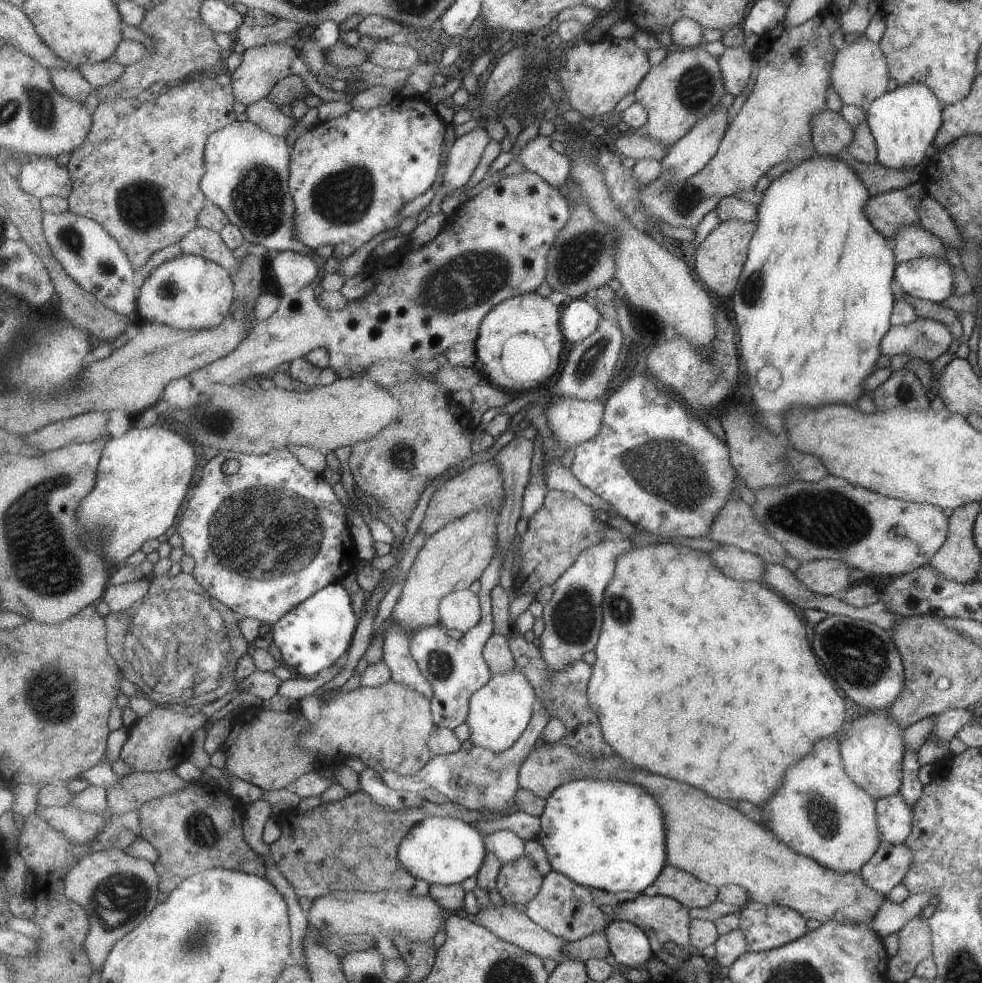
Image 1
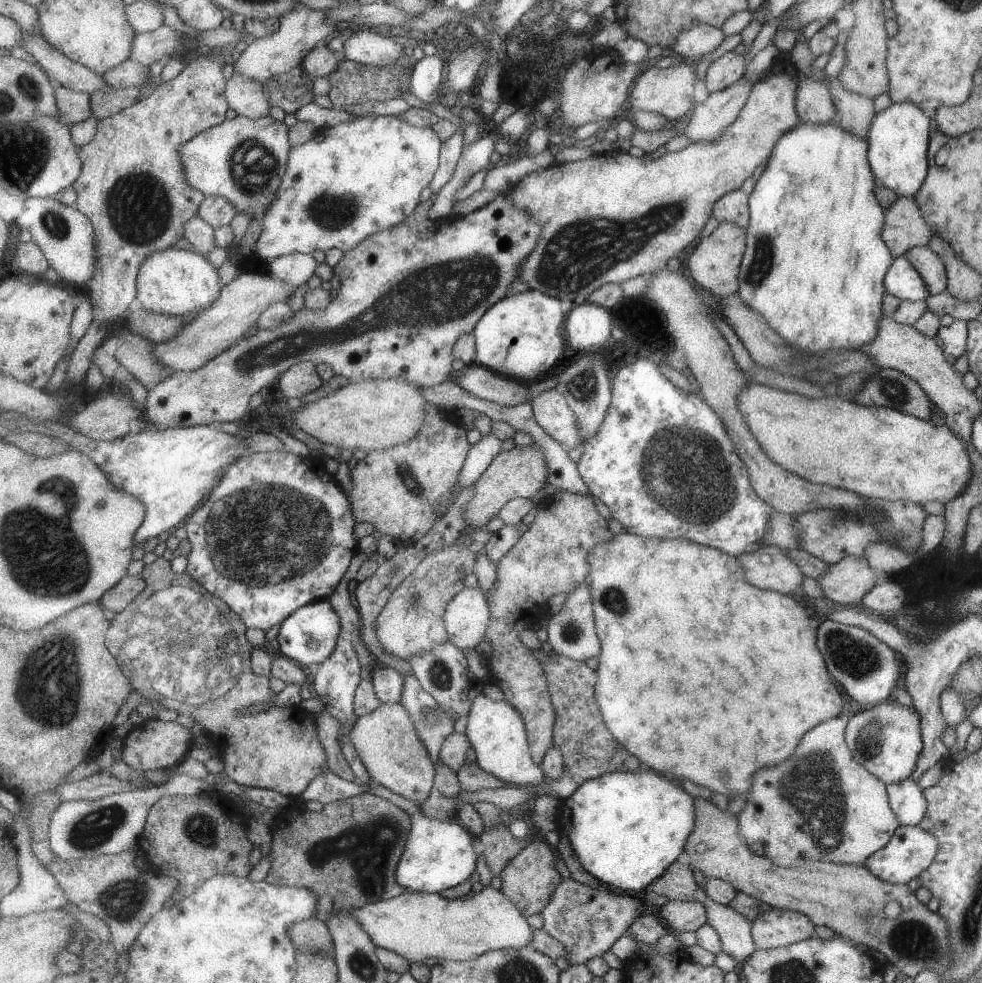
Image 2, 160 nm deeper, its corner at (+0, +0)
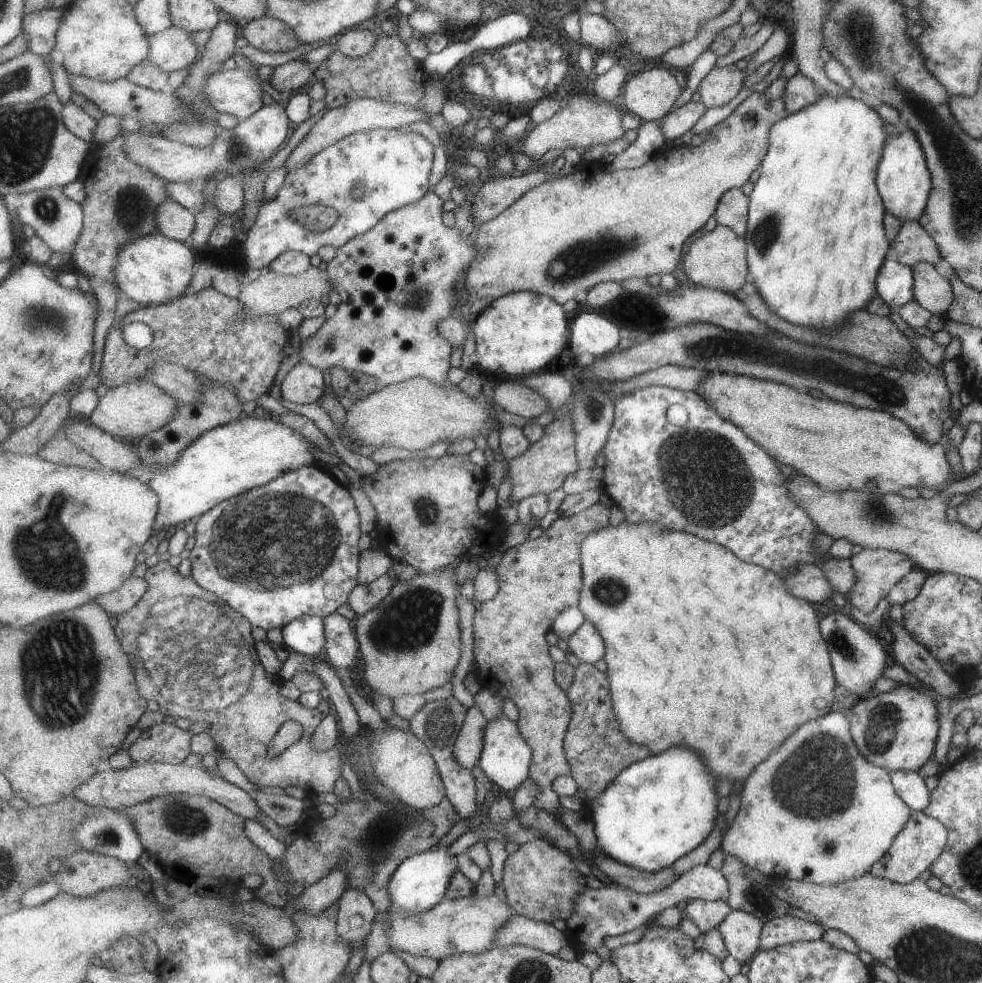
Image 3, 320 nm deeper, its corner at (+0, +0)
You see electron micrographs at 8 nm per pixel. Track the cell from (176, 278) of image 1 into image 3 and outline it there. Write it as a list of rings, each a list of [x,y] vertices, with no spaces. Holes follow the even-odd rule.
[[[161,232],[153,233],[129,243],[128,247],[120,252],[120,259],[117,261],[116,266],[116,282],[122,293],[122,297],[132,298],[137,302],[143,302],[145,305],[163,305],[171,302],[169,300],[173,300],[175,296],[179,296],[189,286],[189,282],[193,280],[196,266],[197,262],[195,261],[195,256],[193,256],[191,247],[185,246],[181,241],[167,238]]]

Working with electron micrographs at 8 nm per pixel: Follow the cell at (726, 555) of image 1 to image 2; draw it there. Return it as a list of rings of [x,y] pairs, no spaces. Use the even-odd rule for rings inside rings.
[[[775,545],[759,547],[755,552],[735,557],[743,567],[749,584],[781,592],[782,595],[802,593],[801,580],[804,576],[795,563]]]

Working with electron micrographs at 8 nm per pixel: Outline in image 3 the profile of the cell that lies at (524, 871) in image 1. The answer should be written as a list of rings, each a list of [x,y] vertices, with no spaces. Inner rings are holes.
[[[539,838],[523,843],[512,855],[508,855],[502,876],[506,898],[513,912],[546,923],[555,922],[558,918],[567,922],[576,911],[580,894],[588,889],[587,882],[585,882],[586,876],[579,872],[572,856],[555,846],[553,842]]]

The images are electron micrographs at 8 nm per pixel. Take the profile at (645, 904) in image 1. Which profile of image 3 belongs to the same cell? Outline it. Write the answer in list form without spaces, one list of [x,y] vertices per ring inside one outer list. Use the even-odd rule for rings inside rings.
[[[723,898],[714,901],[695,899],[687,904],[685,911],[699,925],[702,932],[706,934],[715,929],[732,911],[732,908]]]

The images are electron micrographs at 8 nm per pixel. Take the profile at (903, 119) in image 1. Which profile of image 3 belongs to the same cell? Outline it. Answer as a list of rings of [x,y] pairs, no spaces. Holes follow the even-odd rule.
[[[902,126],[899,135],[891,134],[881,149],[880,162],[876,166],[876,189],[884,203],[884,212],[897,217],[900,222],[917,221],[927,207],[931,190],[931,173],[916,134]]]

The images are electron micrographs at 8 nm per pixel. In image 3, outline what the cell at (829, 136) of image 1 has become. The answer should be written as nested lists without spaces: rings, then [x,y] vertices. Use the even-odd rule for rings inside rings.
[[[797,72],[786,80],[781,97],[785,110],[791,114],[817,100],[820,94],[820,90],[810,78]]]

